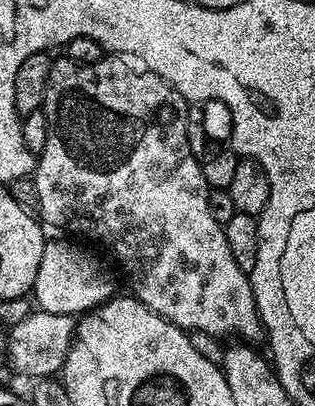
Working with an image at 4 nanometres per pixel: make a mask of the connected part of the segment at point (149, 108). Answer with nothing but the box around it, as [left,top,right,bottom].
[34,57,262,341]

